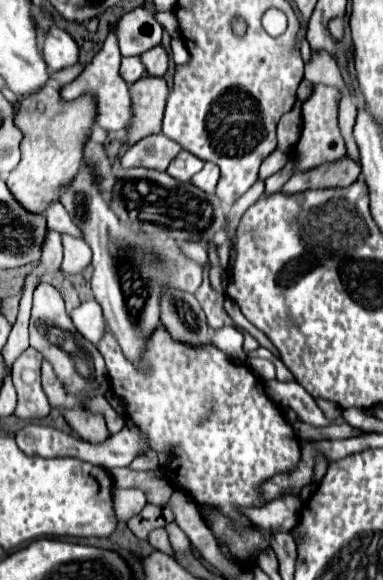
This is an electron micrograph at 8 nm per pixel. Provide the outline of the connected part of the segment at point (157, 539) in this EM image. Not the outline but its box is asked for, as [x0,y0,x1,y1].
[148,528,174,556]

